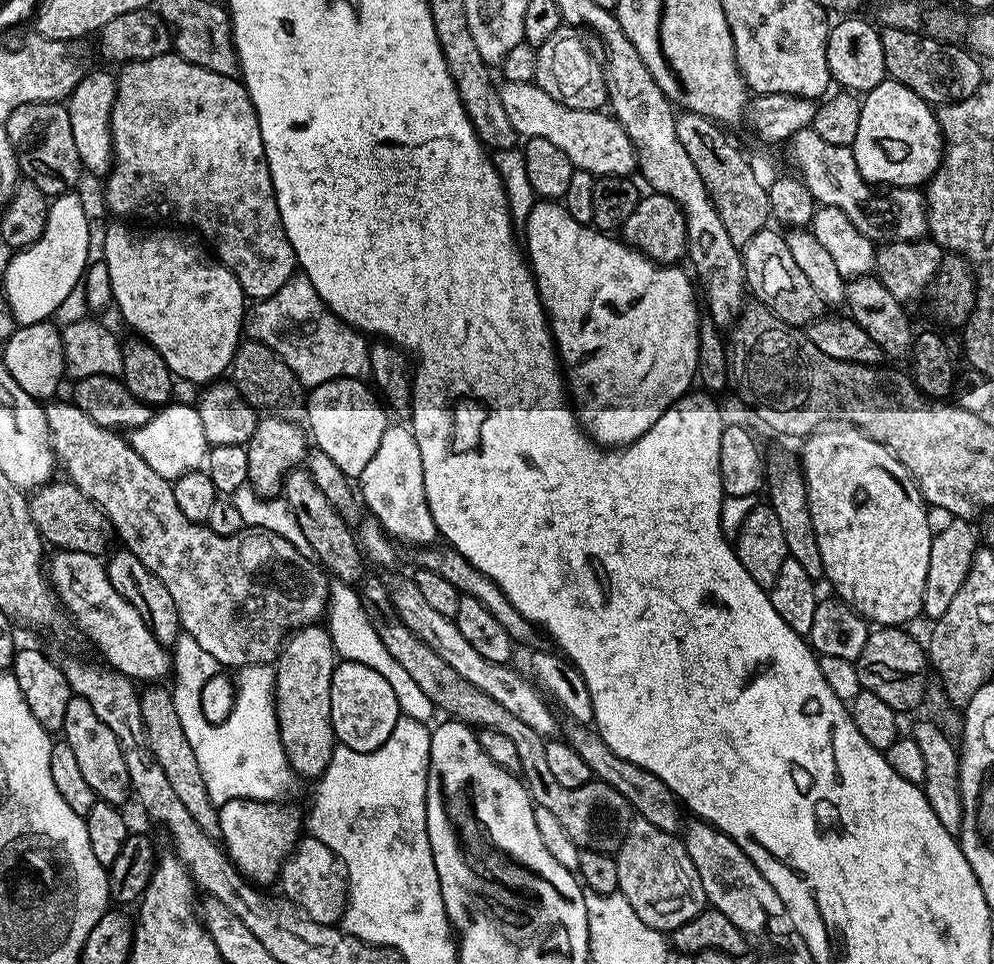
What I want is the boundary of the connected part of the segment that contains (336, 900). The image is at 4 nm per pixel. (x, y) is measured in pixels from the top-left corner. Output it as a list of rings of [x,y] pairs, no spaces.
[[[301,839],[291,856],[280,867],[279,891],[283,899],[295,904],[304,915],[319,924],[339,925],[348,905],[348,885],[344,869],[336,855],[322,842]]]

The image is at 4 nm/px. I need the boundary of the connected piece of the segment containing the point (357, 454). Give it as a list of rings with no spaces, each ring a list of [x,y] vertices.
[[[343,376],[320,384],[306,396],[306,428],[311,443],[349,478],[358,478],[362,470],[366,470],[390,423],[381,397],[371,387],[368,389],[364,382],[360,378]]]

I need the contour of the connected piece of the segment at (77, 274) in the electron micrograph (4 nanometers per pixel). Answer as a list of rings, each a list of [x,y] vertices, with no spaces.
[[[76,192],[55,197],[48,206],[46,226],[36,243],[19,249],[7,264],[2,278],[2,294],[7,298],[17,325],[26,326],[51,319],[70,291],[79,287],[89,266],[91,219]]]

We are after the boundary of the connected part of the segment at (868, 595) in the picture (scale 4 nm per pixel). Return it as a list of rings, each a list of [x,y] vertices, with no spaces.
[[[830,420],[803,437],[804,453],[798,459],[804,470],[808,509],[822,553],[824,580],[832,583],[839,599],[849,603],[876,626],[908,626],[923,610],[923,590],[929,569],[934,528],[928,525],[929,505],[924,503],[914,478],[886,446],[874,442],[860,428],[842,420]]]

